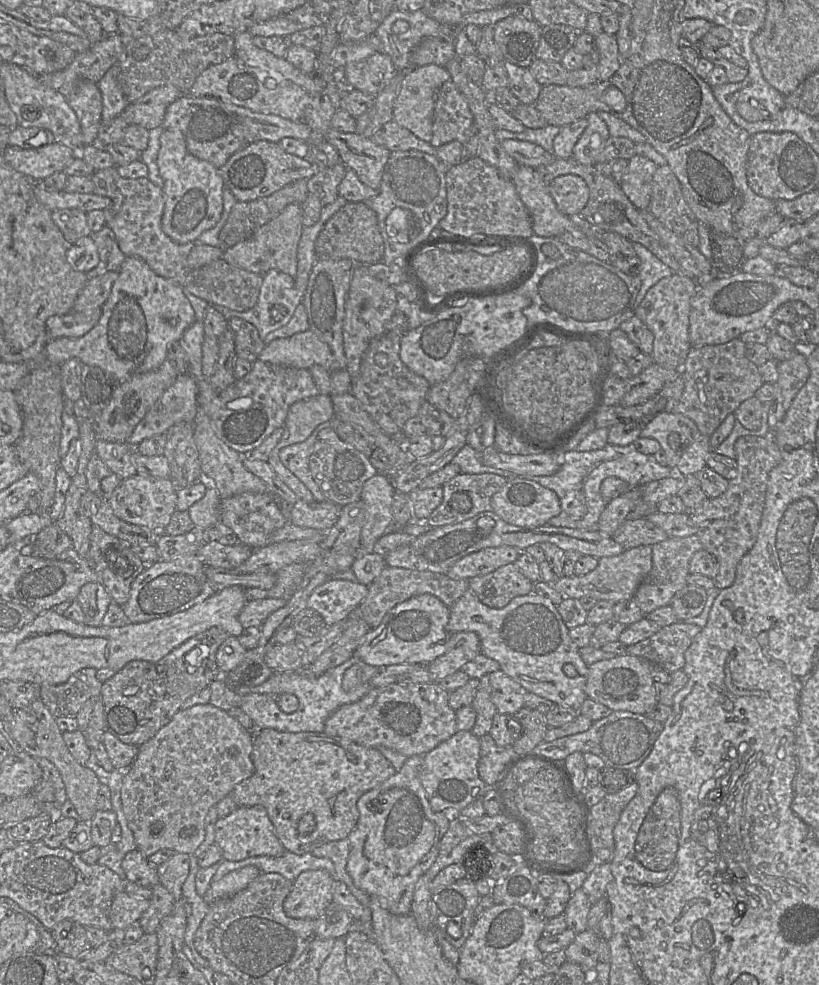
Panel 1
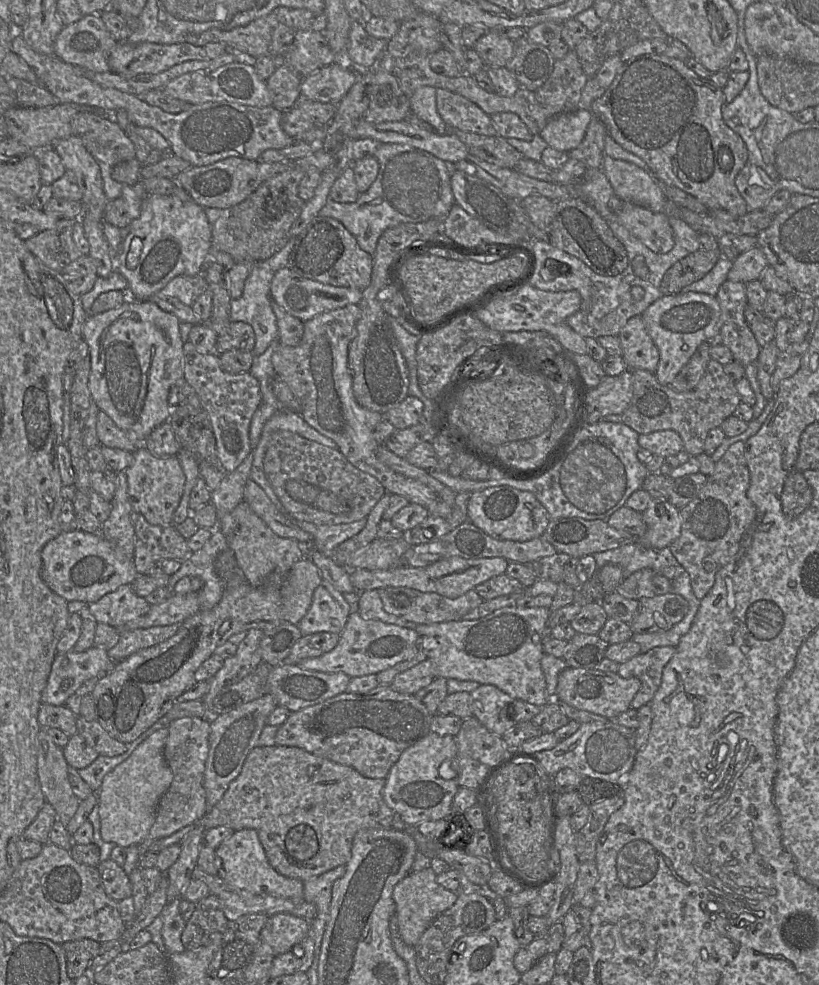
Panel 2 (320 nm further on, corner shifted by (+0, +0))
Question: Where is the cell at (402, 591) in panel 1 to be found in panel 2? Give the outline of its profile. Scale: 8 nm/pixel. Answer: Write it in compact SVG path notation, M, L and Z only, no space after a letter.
M387 586L378 589L383 609L406 621L416 624L432 624L438 622L462 620L470 611L478 607L484 600L475 589L471 589L457 598L448 598L434 592L421 592L408 587Z

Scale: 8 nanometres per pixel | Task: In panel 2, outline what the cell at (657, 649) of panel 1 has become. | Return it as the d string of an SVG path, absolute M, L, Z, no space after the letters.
M673 646L655 647L619 664L617 673L621 677L635 677L641 682L641 688L634 696L631 708L639 709L651 703L661 684L663 669L675 651Z

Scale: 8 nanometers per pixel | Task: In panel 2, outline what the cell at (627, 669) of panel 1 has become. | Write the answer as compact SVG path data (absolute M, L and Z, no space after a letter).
M567 667L559 674L554 700L607 719L616 719L631 708L631 702L640 688L641 682L635 677L623 678L614 672Z

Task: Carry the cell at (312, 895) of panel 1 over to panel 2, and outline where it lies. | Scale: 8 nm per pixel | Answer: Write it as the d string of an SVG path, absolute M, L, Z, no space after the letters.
M277 913L268 918L263 926L260 937L261 940L269 945L275 956L290 951L295 945L299 944L309 934L311 921L294 916L288 913Z

